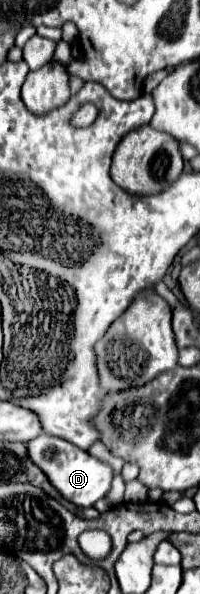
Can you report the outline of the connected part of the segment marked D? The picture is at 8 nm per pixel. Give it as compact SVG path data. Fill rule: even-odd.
M51 435L35 437L33 441L27 443L27 453L29 459L45 473L49 483L55 485L55 489L77 507L93 507L95 501L103 499L111 487L111 479L113 479L111 467L65 439L51 437Z

